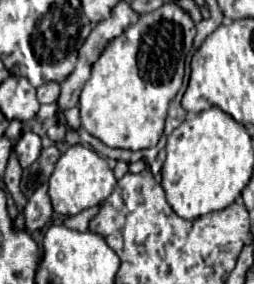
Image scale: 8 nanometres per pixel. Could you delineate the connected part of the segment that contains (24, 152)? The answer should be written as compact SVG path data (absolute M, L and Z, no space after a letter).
M26 131L16 143L16 155L20 159L20 165L30 167L30 163L34 163L40 153L42 153L42 139L36 133Z

